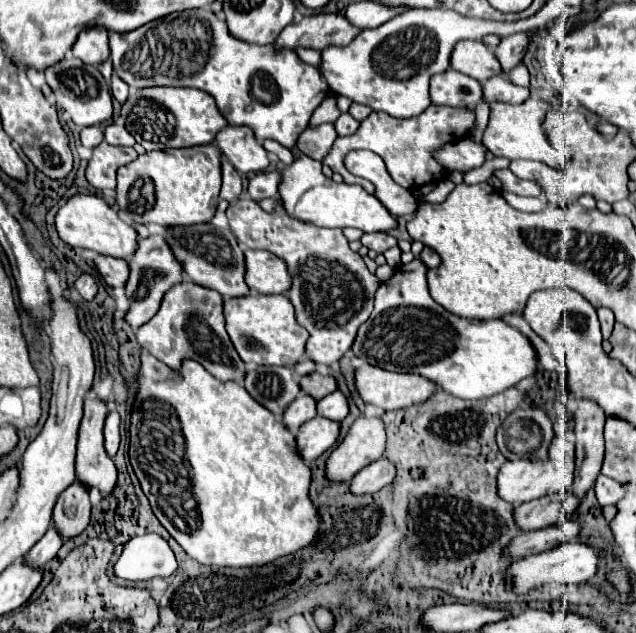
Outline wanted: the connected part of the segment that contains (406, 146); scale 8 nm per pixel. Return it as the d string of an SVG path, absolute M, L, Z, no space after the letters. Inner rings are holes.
M428 106L422 114L416 118L394 118L382 112L372 112L366 120L360 122L360 128L356 134L348 138L336 138L330 154L324 158L324 164L328 164L334 172L342 174L344 182L348 184L360 184L366 192L374 194L374 186L370 186L368 180L352 176L344 166L344 156L352 150L372 150L378 154L394 178L396 184L404 186L406 190L420 188L424 184L440 182L448 176L448 170L436 162L434 152L450 142L458 142L462 138L472 136L476 130L476 112L472 108L448 108L448 106Z

